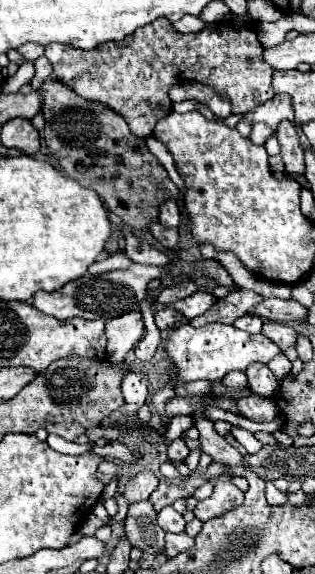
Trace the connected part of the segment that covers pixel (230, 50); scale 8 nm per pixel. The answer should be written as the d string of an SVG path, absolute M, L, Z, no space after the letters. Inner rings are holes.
M233 16L221 22L207 24L203 30L195 34L181 34L173 30L171 22L157 20L157 22L151 22L149 26L139 28L137 32L133 32L129 38L121 42L103 42L95 46L93 50L79 50L69 44L49 44L45 50L45 56L53 64L53 74L63 84L73 88L81 98L105 104L113 108L115 112L119 112L127 120L131 132L141 138L153 134L153 126L171 112L173 102L169 98L169 88L179 82L187 82L187 80L203 82L203 84L215 86L219 92L227 92L233 104L233 114L247 114L255 110L261 102L267 102L269 98L275 96L271 88L273 70L269 70L269 64L265 64L263 60L263 46L259 44L259 38L257 38L257 24L255 22L253 26L251 22L243 26L237 24L237 32L235 32Z

